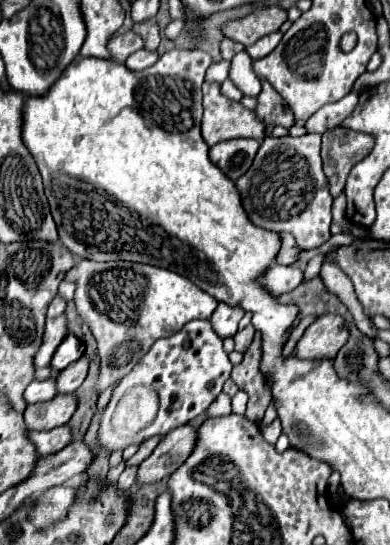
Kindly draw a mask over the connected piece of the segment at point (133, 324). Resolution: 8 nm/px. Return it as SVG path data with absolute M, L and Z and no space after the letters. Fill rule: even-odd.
M78 260L66 278L78 284L74 294L78 314L86 320L98 342L100 392L122 380L158 338L178 332L190 320L210 318L218 304L212 296L196 288L196 284L192 284L188 278L148 264L100 264L92 260Z

